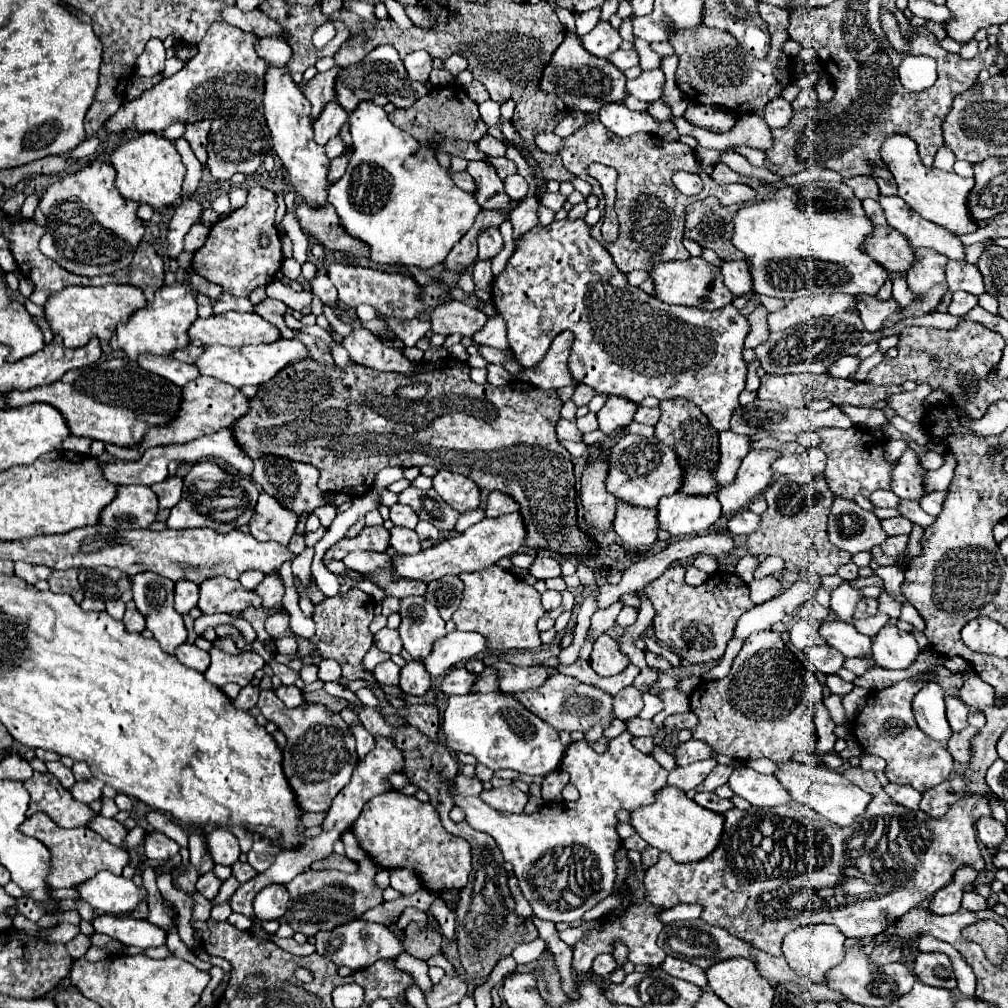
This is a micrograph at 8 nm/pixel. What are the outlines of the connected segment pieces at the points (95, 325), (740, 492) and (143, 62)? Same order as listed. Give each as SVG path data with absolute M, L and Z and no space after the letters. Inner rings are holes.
M108 284L108 286L66 286L60 292L52 292L50 300L44 304L44 320L48 322L54 336L60 336L66 348L80 348L92 336L100 340L110 340L120 322L126 322L132 312L144 308L146 300L140 288L128 284Z
M750 450L742 460L738 476L734 484L722 488L718 492L718 500L722 504L722 512L726 516L736 514L742 506L748 506L754 496L766 490L772 480L770 464L780 458L780 450Z
M152 38L146 42L144 52L136 60L136 72L140 76L156 76L164 70L164 60L166 60L166 48L162 40Z

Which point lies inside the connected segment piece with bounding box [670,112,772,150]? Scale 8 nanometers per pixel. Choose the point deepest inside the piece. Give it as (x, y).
(750, 130)

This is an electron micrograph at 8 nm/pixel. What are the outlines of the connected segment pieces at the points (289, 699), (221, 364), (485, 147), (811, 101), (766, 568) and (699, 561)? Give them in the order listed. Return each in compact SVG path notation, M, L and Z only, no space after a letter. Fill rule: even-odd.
M278 686L276 690L274 690L274 694L286 704L286 706L290 706L290 708L294 708L294 706L298 706L298 704L302 704L304 702L304 698L302 698L302 692L296 688L296 686Z
M276 340L270 344L258 344L258 346L246 346L246 348L226 348L226 346L204 346L202 356L194 362L198 372L202 376L212 376L220 382L226 382L230 386L246 386L246 384L264 384L272 380L284 366L288 366L294 360L304 360L308 358L308 350L304 348L302 342L294 340Z
M488 134L482 136L476 144L478 144L478 148L482 152L486 152L486 156L506 156L506 146L500 140L496 140L496 138L488 136Z
M808 88L808 90L802 90L796 100L792 102L792 108L794 110L804 110L804 108L810 108L810 106L816 106L818 104L818 94L816 94L816 88Z
M772 556L768 560L762 560L760 568L754 572L754 578L762 578L762 576L768 576L768 574L778 574L782 568L784 568L784 560L778 558L778 556Z
M696 556L694 558L694 566L700 568L702 572L706 572L706 574L712 574L712 572L718 570L720 562L714 556Z

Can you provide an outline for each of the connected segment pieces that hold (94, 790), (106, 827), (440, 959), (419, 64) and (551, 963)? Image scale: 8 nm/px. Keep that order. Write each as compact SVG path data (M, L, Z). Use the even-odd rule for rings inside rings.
M90 778L90 780L84 780L84 782L76 782L70 788L70 794L74 794L74 800L84 802L84 804L90 804L92 800L98 800L100 798L102 786L104 784L98 778Z
M96 814L94 818L90 818L90 824L88 824L86 828L98 832L104 840L108 840L108 842L112 842L112 844L116 844L116 846L118 846L118 844L124 840L124 836L126 836L126 830L124 830L124 826L122 826L120 822L114 822L112 818L104 818L104 816L100 816L100 814Z
M441 953L432 956L426 962L429 967L437 966L437 967L442 968L447 975L456 974L455 967Z
M412 52L404 58L404 68L408 72L408 78L418 82L428 82L430 70L432 70L432 58L428 52Z
M544 952L536 962L538 964L534 972L540 976L536 978L540 996L548 1002L548 1006L562 1006L564 1002L568 1002L568 996L560 988L560 974L558 974L556 960L550 956L550 952Z

